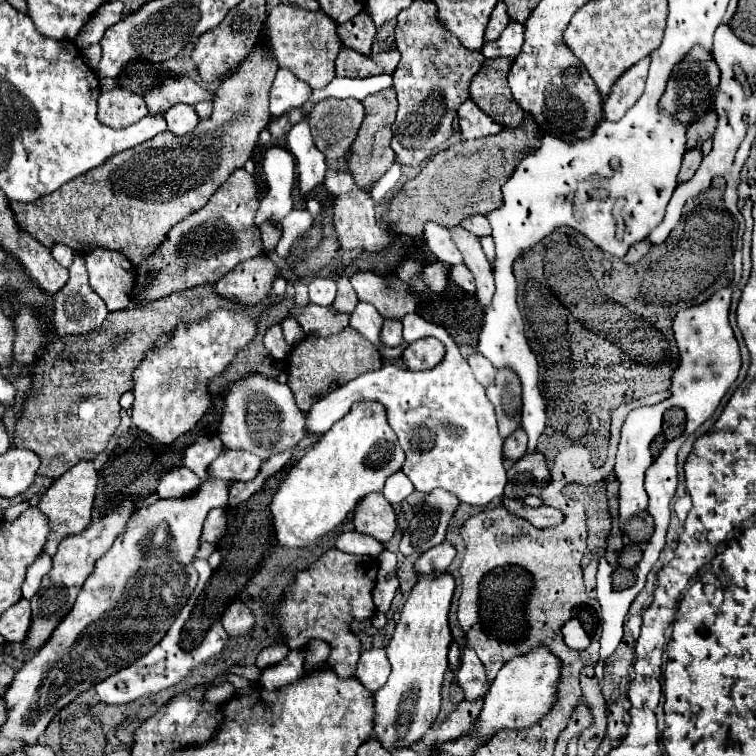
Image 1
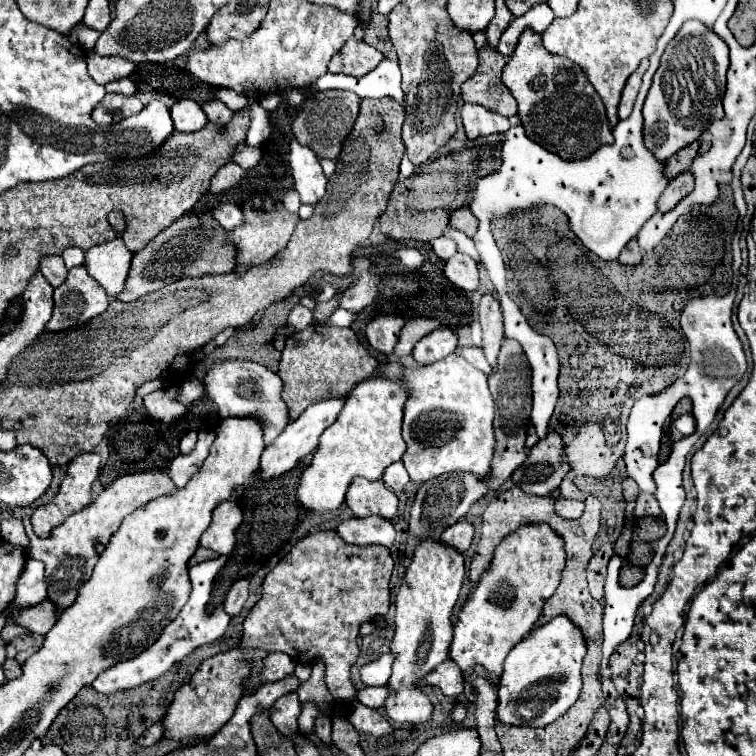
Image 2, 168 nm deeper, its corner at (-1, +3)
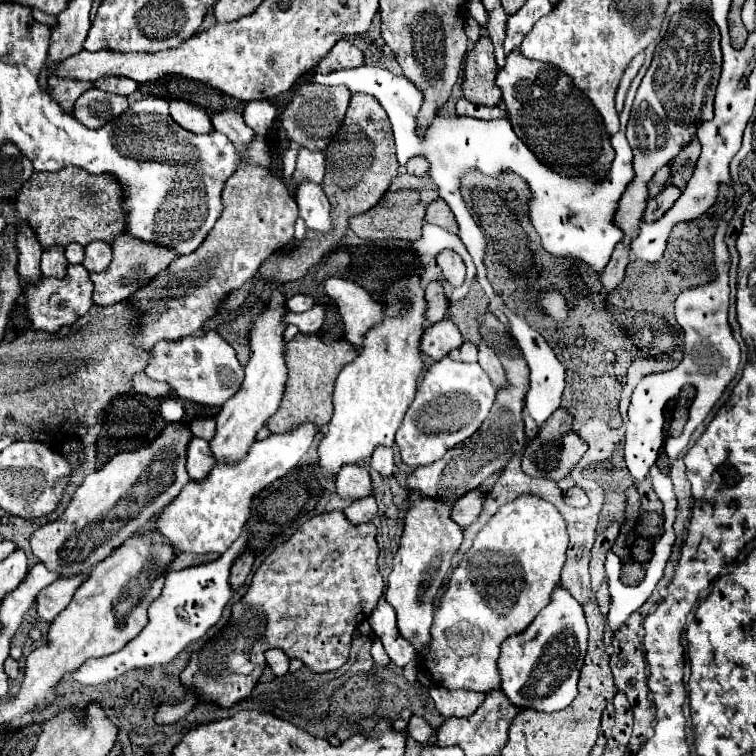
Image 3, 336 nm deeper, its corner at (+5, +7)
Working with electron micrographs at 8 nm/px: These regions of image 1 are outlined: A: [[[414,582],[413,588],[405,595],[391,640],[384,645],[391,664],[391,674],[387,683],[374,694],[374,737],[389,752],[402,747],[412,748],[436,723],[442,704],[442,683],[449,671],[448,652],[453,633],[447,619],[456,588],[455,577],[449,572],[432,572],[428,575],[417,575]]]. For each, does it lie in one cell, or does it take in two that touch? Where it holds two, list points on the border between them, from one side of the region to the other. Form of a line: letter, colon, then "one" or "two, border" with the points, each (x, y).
A: one

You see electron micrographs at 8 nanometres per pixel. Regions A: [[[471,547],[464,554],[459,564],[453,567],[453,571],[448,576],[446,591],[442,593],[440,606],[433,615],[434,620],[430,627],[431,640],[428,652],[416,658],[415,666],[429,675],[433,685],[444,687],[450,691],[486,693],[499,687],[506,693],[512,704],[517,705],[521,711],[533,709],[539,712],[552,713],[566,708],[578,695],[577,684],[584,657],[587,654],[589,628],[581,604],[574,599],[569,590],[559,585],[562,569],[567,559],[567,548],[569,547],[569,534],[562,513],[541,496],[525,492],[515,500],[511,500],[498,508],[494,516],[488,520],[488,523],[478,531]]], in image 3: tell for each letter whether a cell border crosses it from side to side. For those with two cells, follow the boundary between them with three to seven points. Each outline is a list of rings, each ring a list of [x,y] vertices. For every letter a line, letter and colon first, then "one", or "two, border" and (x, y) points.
A: two, border (558, 585), (552, 591), (550, 601), (525, 629), (500, 645), (496, 662), (499, 687)

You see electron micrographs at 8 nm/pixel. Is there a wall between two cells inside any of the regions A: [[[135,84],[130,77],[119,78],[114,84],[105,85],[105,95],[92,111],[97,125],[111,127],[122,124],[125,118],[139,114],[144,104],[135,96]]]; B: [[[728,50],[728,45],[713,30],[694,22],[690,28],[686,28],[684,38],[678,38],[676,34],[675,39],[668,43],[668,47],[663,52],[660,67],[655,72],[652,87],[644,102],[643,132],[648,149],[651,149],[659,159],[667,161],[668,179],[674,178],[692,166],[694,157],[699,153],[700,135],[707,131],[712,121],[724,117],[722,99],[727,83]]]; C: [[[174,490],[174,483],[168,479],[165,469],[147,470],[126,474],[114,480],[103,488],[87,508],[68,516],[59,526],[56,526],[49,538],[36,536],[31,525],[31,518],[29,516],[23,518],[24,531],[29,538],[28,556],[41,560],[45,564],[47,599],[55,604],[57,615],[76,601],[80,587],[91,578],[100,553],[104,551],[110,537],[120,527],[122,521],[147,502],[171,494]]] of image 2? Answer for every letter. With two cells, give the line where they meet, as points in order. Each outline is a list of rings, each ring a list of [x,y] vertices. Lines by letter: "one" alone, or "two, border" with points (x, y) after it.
A: two, border (105, 93), (116, 92), (134, 95)
B: two, border (698, 139), (685, 144), (666, 160)
C: one

